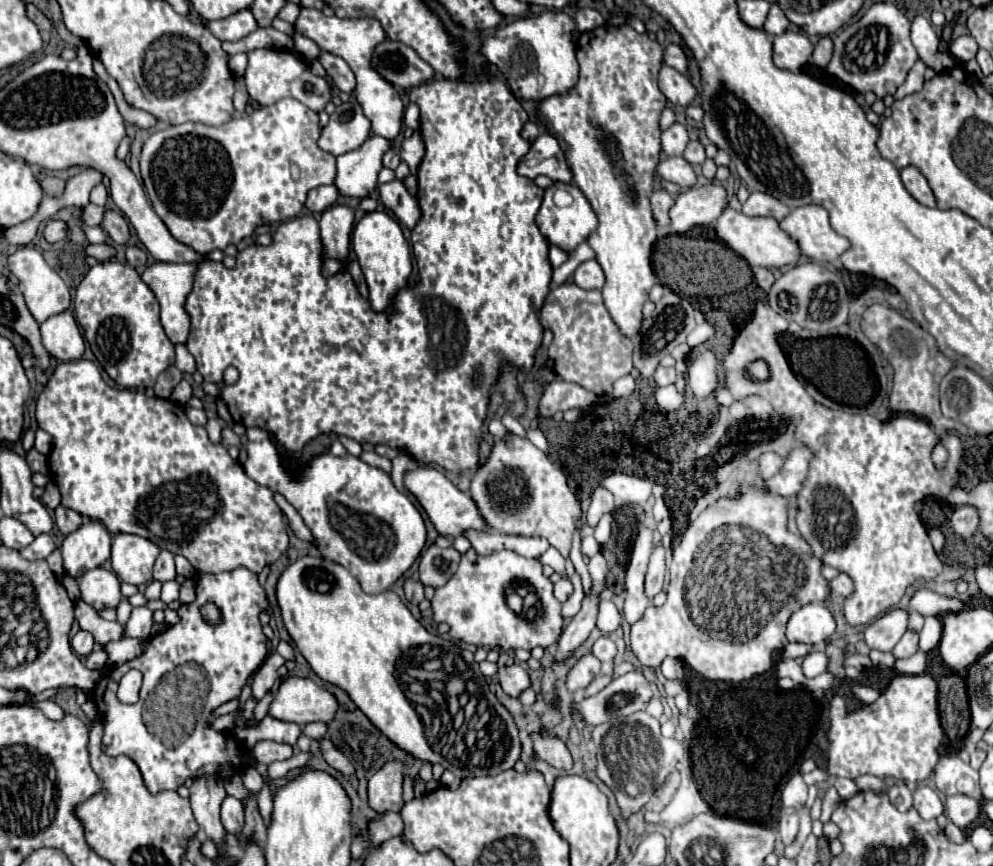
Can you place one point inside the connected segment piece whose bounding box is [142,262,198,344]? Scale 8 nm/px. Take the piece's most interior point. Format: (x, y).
(171, 283)

